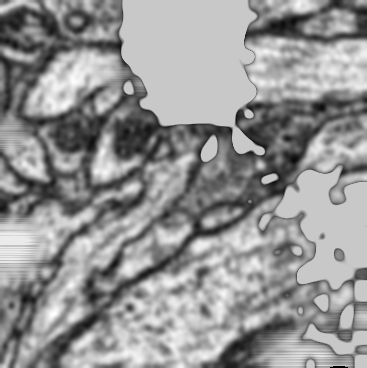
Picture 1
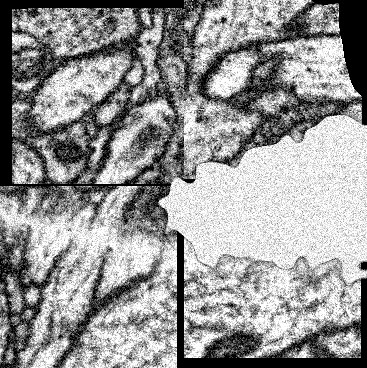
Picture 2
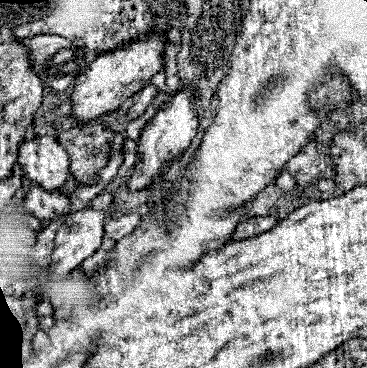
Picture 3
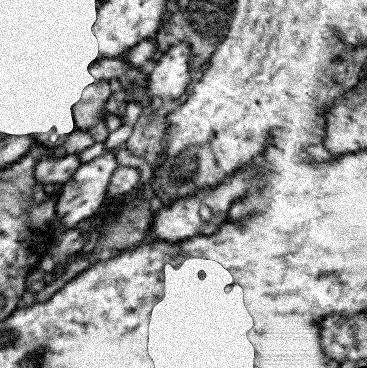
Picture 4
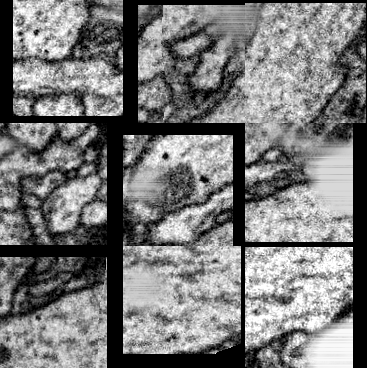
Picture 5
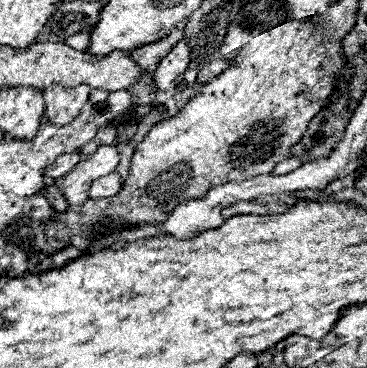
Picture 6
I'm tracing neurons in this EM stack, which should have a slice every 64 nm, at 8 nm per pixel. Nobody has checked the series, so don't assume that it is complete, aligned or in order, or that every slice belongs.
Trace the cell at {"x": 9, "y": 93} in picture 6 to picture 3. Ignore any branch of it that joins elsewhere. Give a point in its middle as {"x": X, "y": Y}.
{"x": 45, "y": 163}

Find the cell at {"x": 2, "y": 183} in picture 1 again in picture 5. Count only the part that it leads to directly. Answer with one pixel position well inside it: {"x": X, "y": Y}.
{"x": 43, "y": 187}

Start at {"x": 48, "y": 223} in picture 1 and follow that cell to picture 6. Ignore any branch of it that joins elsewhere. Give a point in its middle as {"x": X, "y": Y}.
{"x": 76, "y": 183}

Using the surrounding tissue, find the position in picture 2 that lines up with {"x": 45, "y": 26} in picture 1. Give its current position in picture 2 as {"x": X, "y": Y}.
{"x": 40, "y": 55}

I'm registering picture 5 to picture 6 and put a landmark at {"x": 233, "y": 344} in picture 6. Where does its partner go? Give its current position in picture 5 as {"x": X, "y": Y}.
{"x": 232, "y": 319}

